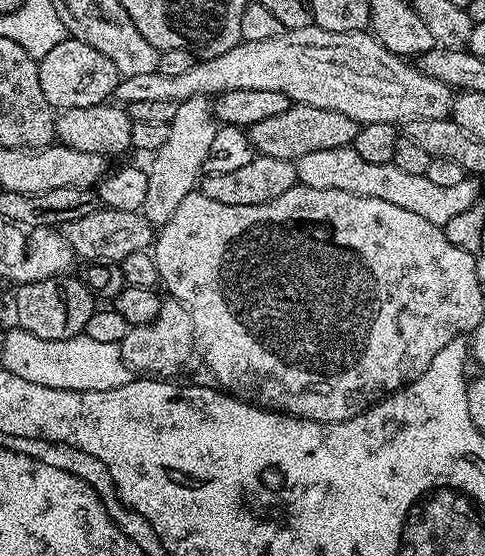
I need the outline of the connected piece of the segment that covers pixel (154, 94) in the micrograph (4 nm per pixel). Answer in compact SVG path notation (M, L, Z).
M314 25L305 29L284 29L277 37L269 37L269 41L240 42L229 53L221 53L221 57L199 59L185 73L177 77L169 77L159 70L153 73L140 73L137 77L122 77L115 87L114 98L126 105L133 101L173 101L181 104L189 97L218 97L233 89L269 89L276 93L285 93L292 103L301 105L317 105L317 109L333 109L337 113L345 113L345 117L353 117L360 125L385 121L402 125L408 119L446 119L451 114L453 88L441 81L433 81L433 77L425 77L418 66L411 67L406 58L394 55L385 45L377 42L374 35L367 31L350 31L349 33L333 33L329 29L321 29Z

